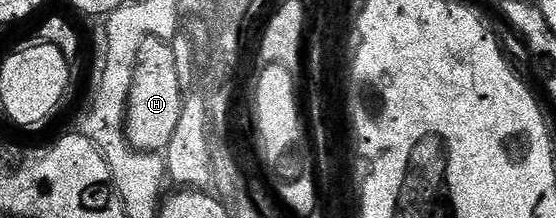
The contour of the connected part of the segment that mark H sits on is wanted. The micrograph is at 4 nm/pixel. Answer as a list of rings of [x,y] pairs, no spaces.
[[[147,39],[138,53],[136,67],[136,83],[132,87],[132,102],[128,105],[128,139],[138,151],[163,152],[170,145],[170,137],[174,137],[174,129],[178,129],[178,121],[184,112],[186,96],[182,93],[182,85],[178,81],[174,49],[166,39]]]

